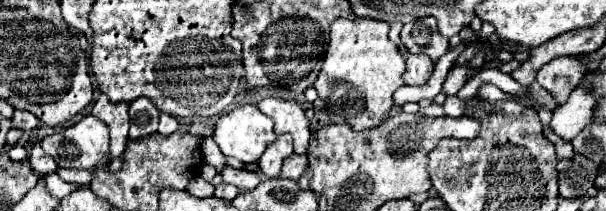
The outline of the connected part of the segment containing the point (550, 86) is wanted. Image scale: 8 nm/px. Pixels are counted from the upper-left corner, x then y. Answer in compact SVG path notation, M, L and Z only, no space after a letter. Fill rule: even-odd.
M582 55L556 57L536 73L536 81L546 91L550 91L558 103L566 103L568 95L582 81L586 73L588 69L584 69Z

